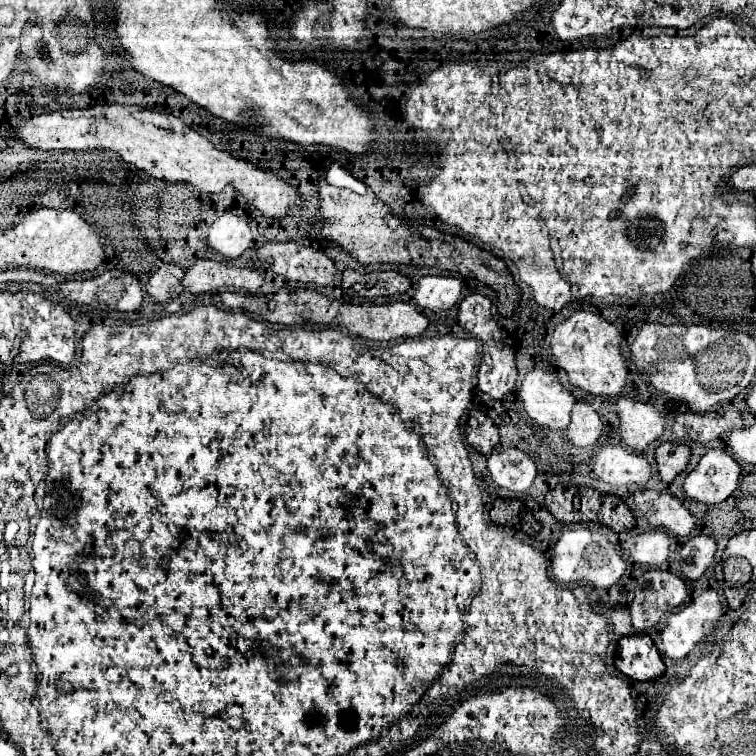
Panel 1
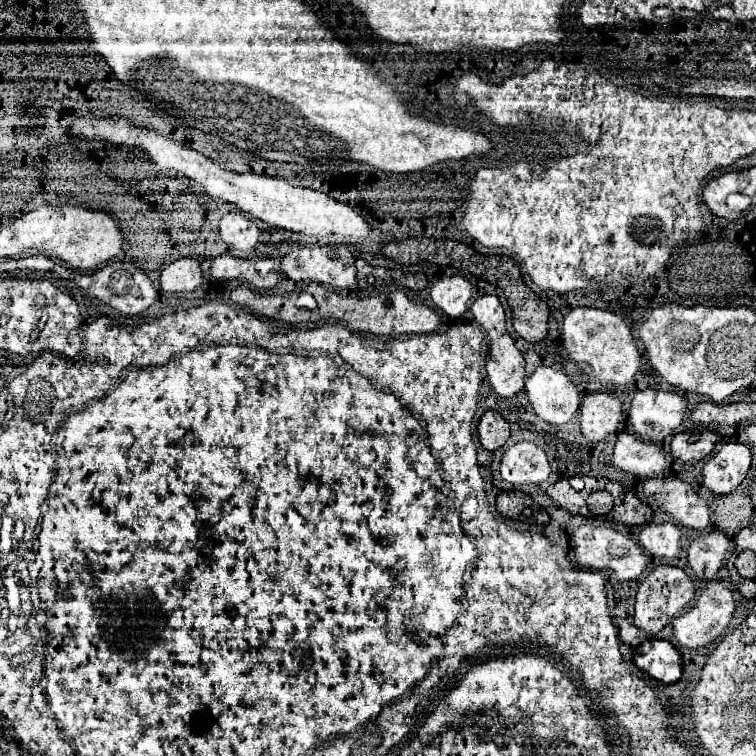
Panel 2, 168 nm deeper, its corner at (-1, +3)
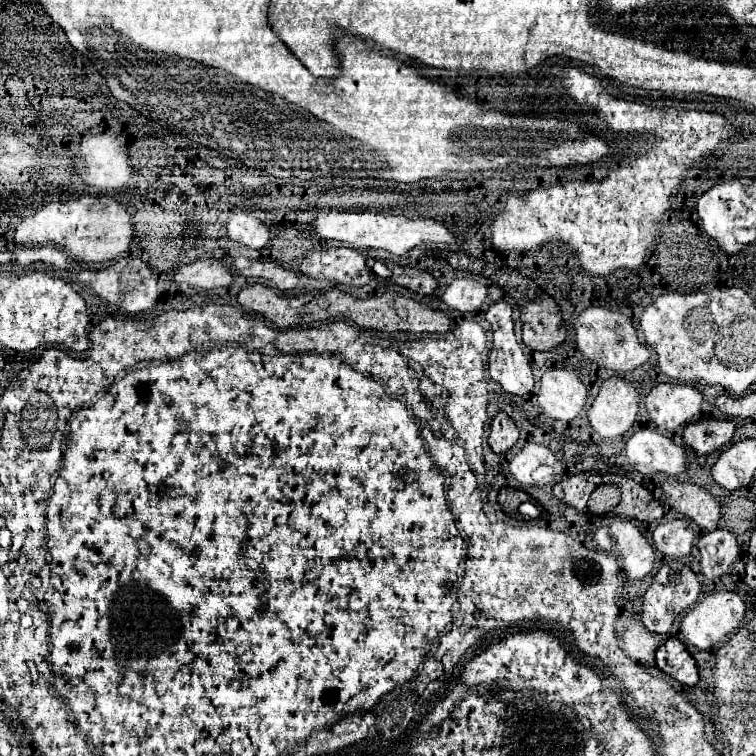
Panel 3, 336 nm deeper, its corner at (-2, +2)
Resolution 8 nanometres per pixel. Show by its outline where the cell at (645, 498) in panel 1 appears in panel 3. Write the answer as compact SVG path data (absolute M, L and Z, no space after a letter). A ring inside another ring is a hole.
M667 478L661 482L661 496L663 502L681 512L683 516L697 522L703 530L711 532L717 528L719 522L719 502L697 484L689 482L677 482L673 478Z

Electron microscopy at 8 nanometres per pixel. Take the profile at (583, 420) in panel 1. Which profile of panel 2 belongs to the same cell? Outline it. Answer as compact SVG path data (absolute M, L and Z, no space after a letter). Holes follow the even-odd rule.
M594 393L594 395L588 395L582 405L580 405L580 427L582 427L582 435L588 439L588 441L602 441L606 439L610 433L616 433L618 431L618 425L622 423L624 415L622 415L622 403L608 395L608 393Z

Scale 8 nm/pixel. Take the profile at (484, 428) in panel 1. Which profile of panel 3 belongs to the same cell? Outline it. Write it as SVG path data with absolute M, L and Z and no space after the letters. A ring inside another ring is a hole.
M499 412L491 422L491 434L489 434L491 450L497 454L507 452L517 440L519 440L517 424L513 422L513 418L509 414Z

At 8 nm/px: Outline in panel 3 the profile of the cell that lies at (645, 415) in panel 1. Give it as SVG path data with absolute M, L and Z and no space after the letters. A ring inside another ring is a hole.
M657 384L647 400L647 412L651 422L661 432L673 432L679 426L691 422L701 414L703 394L693 384Z

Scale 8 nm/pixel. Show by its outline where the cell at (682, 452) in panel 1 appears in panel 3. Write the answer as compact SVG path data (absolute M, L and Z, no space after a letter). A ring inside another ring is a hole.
M703 418L703 422L693 422L685 428L683 440L687 446L691 446L699 456L717 452L723 444L727 444L735 432L733 420L715 420L715 418Z

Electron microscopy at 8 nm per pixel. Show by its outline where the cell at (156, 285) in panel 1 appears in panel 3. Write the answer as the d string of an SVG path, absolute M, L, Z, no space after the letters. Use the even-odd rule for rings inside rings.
M209 258L209 260L199 260L193 264L187 264L177 270L175 282L187 282L195 288L223 288L233 284L235 272L231 272L221 260Z

